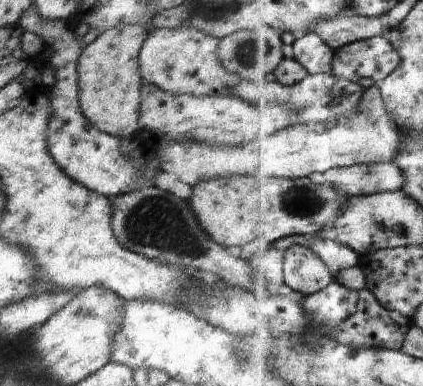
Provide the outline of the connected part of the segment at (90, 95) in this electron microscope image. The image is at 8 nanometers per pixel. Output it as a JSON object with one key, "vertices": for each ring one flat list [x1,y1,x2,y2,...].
{"vertices":[[135,24,107,28,83,47,76,61,80,112,95,129,118,139,136,133,140,85,143,83,138,53,146,34,141,26]]}

